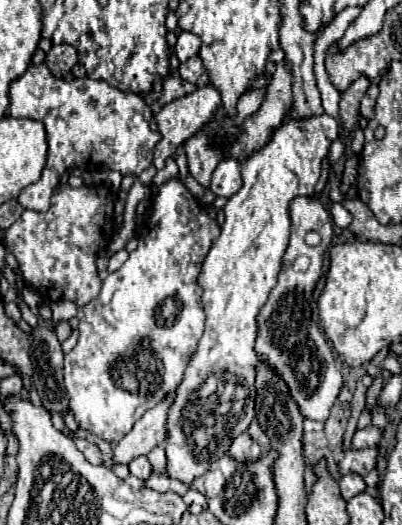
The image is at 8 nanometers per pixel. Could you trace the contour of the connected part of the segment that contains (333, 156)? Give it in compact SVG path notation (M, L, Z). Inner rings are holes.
M340 133L340 137L332 143L332 147L330 147L330 155L328 155L328 159L330 159L330 165L332 163L336 163L342 155L344 155L344 151L346 151L346 143L342 141L342 133Z

